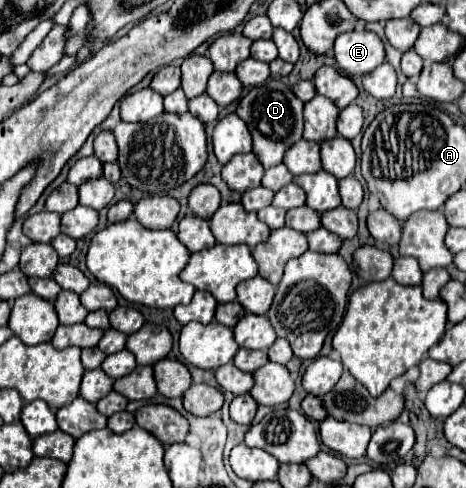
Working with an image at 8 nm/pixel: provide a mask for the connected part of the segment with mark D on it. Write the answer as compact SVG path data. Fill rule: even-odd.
M269 78L265 84L251 88L239 102L237 114L249 126L249 132L253 136L253 154L261 160L263 168L281 164L291 144L303 138L303 102L281 78Z

